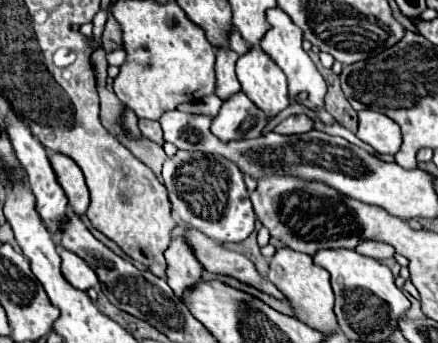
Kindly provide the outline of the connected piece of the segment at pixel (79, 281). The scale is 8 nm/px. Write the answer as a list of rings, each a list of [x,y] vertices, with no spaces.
[[[59,248],[59,256],[63,260],[63,264],[61,264],[63,276],[71,286],[75,286],[79,290],[89,290],[89,288],[99,286],[97,274],[77,254],[67,252],[65,248]]]

